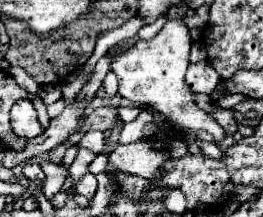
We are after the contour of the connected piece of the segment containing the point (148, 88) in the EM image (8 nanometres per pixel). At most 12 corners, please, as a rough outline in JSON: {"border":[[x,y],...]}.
{"border":[[167,21],[111,61],[119,95],[187,109],[215,141],[225,131],[187,89],[189,29]]}

